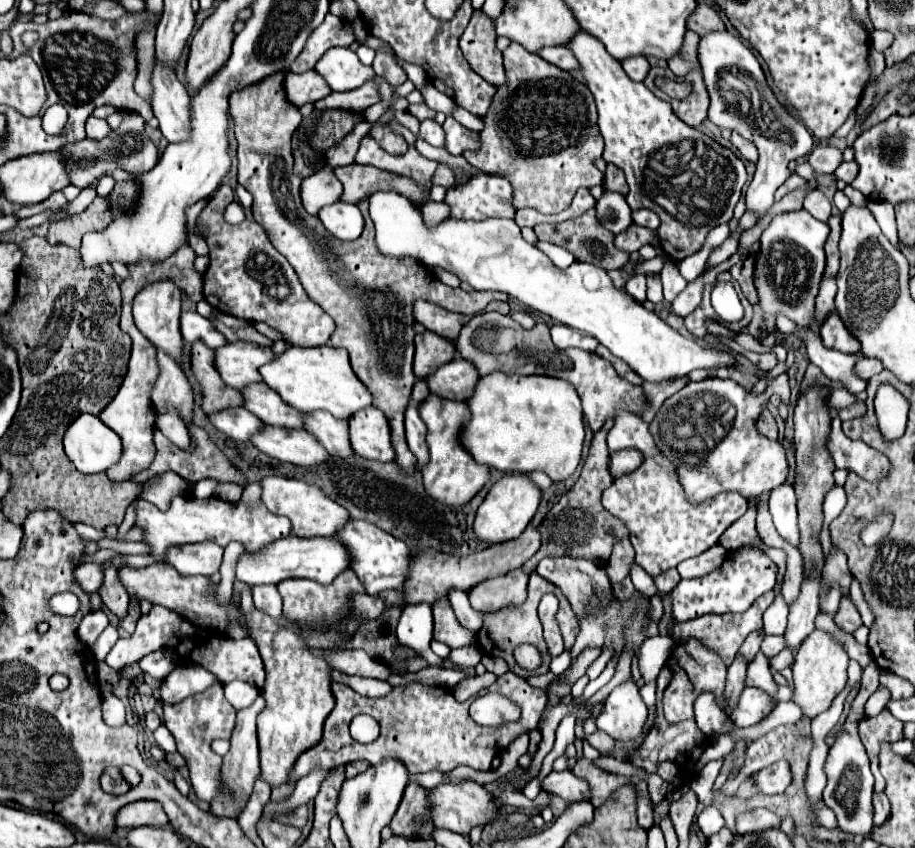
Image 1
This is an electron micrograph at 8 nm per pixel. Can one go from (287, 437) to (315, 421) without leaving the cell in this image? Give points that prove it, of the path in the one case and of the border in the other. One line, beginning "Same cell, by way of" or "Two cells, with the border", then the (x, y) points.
Two cells, with the border (303, 429), (306, 430), (306, 432), (313, 434), (316, 437), (316, 440), (318, 440), (318, 442), (328, 451), (329, 455)

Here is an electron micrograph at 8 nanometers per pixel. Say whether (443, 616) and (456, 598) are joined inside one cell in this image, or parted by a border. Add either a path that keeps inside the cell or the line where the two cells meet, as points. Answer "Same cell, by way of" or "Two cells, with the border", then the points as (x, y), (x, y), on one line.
Two cells, with the border (446, 598), (450, 601), (452, 610), (454, 611), (454, 614), (456, 615), (458, 622), (462, 624), (462, 626), (468, 628), (468, 630), (477, 631)

